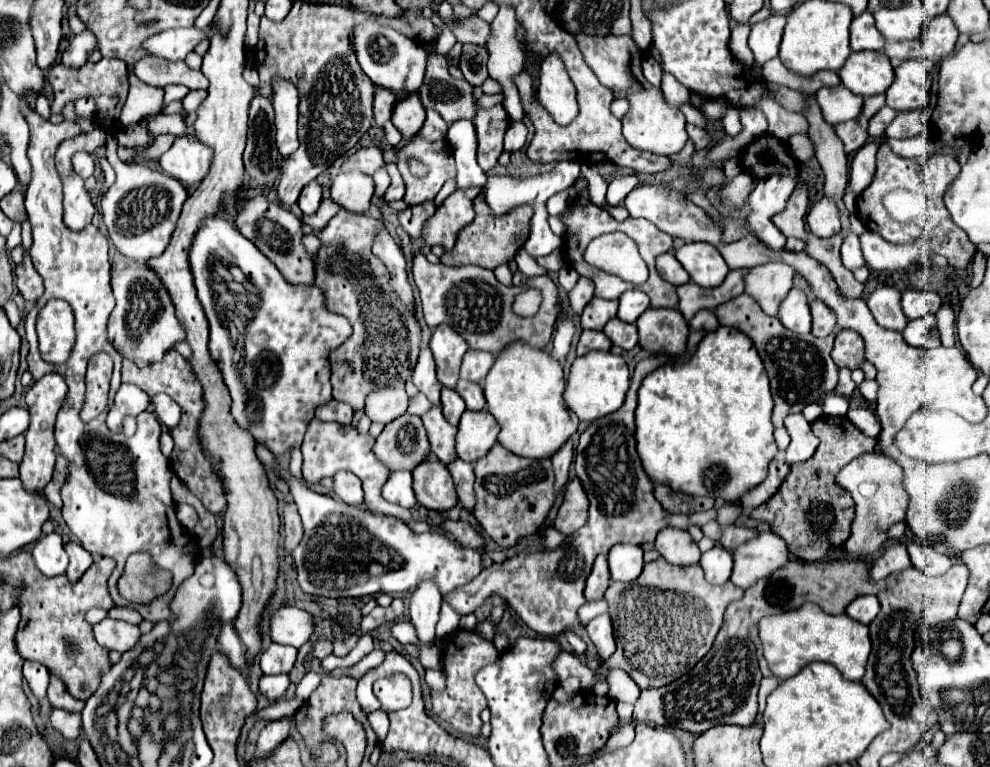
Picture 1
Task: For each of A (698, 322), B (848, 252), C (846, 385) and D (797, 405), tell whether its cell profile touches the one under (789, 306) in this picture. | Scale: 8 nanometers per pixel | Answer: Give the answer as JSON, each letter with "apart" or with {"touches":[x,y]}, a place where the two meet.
{"A":"apart","B":"apart","C":"apart","D":{"touches":[790,329]}}

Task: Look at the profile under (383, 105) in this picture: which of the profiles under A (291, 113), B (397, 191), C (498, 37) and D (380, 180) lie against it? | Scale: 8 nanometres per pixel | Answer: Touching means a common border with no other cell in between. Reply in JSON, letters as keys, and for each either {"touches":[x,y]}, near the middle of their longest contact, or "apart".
{"A":"apart","B":"apart","C":"apart","D":"apart"}

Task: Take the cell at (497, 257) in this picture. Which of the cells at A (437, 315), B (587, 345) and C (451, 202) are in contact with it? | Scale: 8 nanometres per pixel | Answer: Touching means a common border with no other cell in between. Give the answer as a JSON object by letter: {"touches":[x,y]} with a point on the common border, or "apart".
{"A":{"touches":[467,264]},"B":"apart","C":{"touches":[467,224]}}

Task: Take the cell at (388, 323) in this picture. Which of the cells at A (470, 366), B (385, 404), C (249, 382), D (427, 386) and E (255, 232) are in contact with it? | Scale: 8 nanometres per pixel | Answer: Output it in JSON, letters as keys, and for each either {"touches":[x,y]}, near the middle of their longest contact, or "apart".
{"A":"apart","B":{"touches":[379,388]},"C":{"touches":[339,344]},"D":{"touches":[416,359]},"E":{"touches":[315,269]}}

